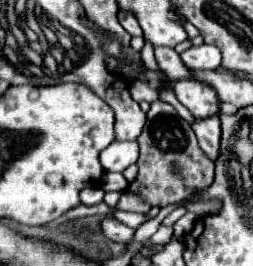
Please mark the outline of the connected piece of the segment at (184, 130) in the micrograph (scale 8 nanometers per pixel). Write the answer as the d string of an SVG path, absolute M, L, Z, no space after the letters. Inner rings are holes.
M163 101L151 103L147 113L147 123L143 133L137 139L141 147L141 157L137 161L139 175L129 185L129 191L139 195L151 207L167 207L189 197L191 191L203 189L213 181L213 161L199 149L191 125L177 115L177 111ZM173 165L179 167L181 175L173 171Z

